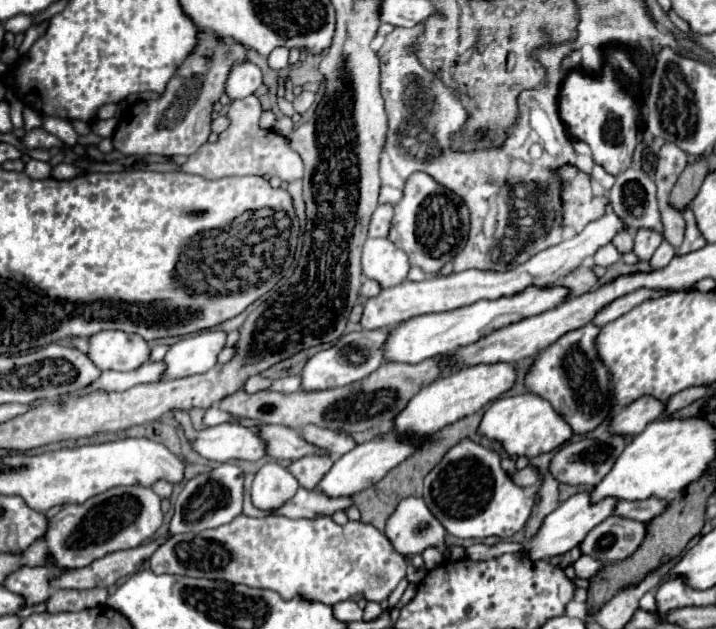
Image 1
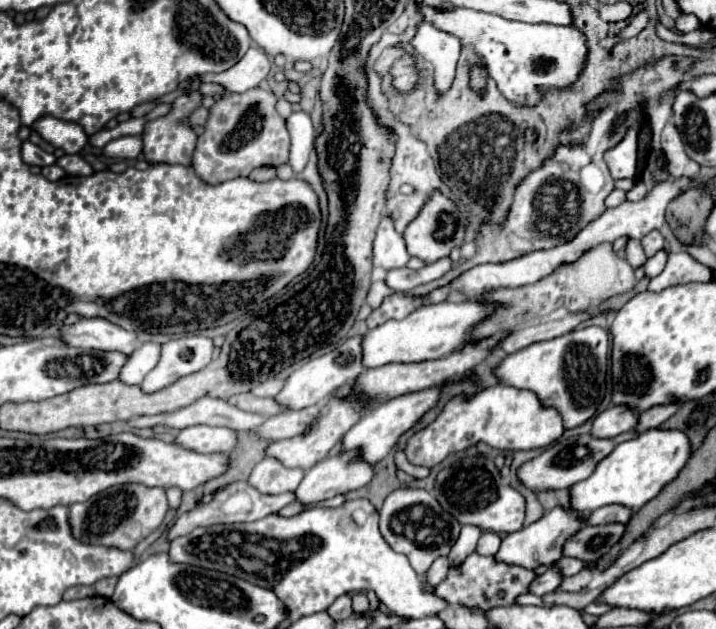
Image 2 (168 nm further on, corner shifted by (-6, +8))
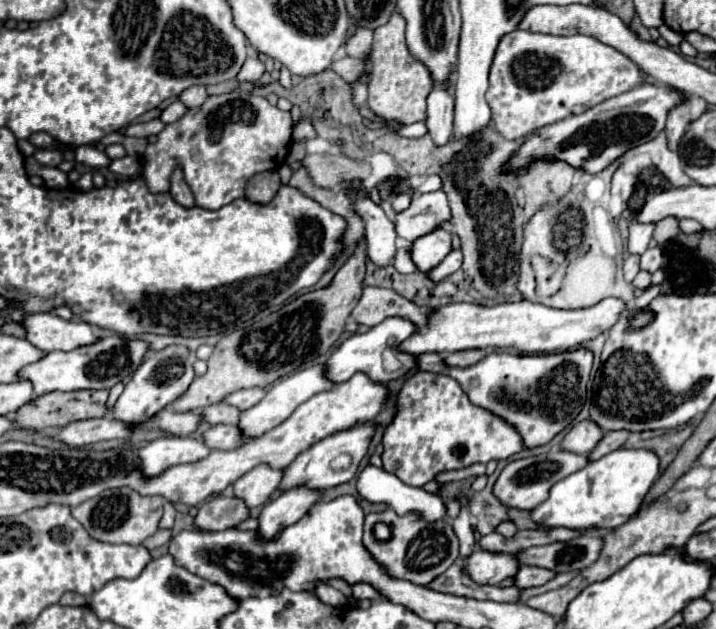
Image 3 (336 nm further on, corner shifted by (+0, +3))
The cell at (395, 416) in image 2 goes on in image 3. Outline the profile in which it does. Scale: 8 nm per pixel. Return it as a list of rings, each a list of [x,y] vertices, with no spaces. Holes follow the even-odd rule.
[[[366,421],[366,423],[356,423],[354,427],[350,427],[346,431],[338,431],[334,435],[328,435],[326,439],[318,441],[308,451],[304,451],[290,467],[284,469],[284,479],[282,479],[280,487],[292,489],[292,487],[298,487],[298,485],[308,485],[312,489],[328,489],[328,487],[336,487],[340,483],[350,481],[352,477],[356,477],[358,465],[364,459],[364,455],[368,453],[370,441],[376,435],[376,431],[378,431],[378,425],[374,421]],[[338,455],[350,457],[350,465],[346,469],[334,469],[332,467],[332,463],[334,463],[334,459],[338,459]]]

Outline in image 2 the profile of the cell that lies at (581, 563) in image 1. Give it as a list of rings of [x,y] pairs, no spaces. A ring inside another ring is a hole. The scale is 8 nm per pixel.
[[[560,558],[554,566],[562,572],[562,576],[574,576],[584,568],[584,562],[576,562],[576,558]]]

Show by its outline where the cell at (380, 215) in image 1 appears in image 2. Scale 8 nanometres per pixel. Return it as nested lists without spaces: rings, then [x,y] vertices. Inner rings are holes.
[[[394,194],[388,202],[386,202],[386,214],[394,220],[396,230],[402,234],[406,230],[406,226],[420,214],[420,210],[426,204],[426,196],[422,194]]]

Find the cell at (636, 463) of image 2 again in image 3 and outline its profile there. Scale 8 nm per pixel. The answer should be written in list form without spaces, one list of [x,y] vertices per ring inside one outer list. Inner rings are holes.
[[[616,449],[598,461],[590,461],[584,469],[558,481],[550,497],[532,513],[536,523],[548,527],[570,529],[612,529],[624,525],[636,515],[652,483],[660,477],[660,459],[650,449]]]

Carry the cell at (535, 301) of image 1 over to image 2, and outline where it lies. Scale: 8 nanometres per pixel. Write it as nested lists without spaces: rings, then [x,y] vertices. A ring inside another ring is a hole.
[[[446,300],[440,304],[422,304],[402,320],[388,320],[362,336],[362,366],[376,368],[390,362],[424,362],[444,358],[462,346],[470,328],[490,314],[494,306],[474,300]]]

